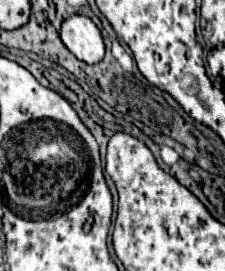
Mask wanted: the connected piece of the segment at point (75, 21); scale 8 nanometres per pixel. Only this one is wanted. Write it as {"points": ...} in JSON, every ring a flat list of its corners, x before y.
{"points":[[71,16,61,26,61,40,71,54,87,64,103,60,105,42,99,28,87,16]]}

